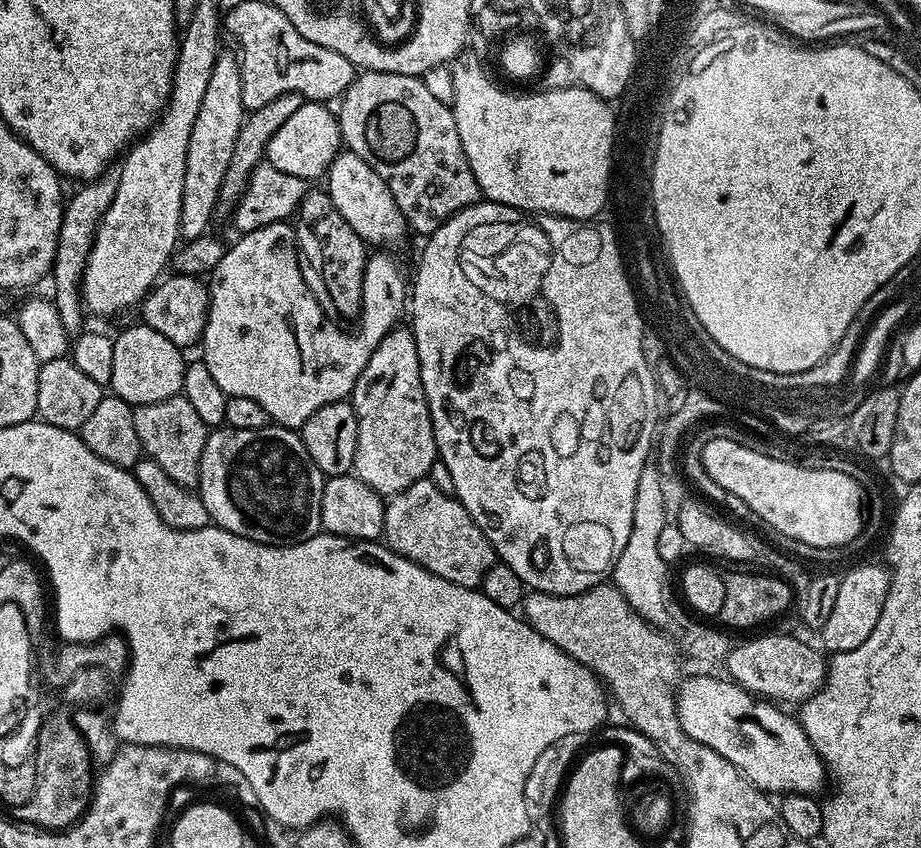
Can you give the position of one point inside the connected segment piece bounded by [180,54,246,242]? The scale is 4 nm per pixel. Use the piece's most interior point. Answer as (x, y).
(222, 113)

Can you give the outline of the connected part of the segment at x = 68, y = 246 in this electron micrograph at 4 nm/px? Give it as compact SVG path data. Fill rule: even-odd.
M110 166L96 180L77 187L80 189L73 194L72 200L70 196L64 206L64 217L60 227L60 237L56 247L56 263L54 265L54 277L56 276L54 303L58 314L62 318L62 326L70 334L79 333L85 327L84 316L86 317L86 309L80 294L84 267L92 249L92 239L96 237L96 228L105 210L108 209L110 202L113 201L114 194L117 193L119 181L119 169Z

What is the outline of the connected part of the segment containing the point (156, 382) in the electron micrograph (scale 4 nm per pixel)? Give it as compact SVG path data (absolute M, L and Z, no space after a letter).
M137 322L119 337L113 339L114 374L110 385L115 395L121 396L127 404L139 406L153 404L171 396L181 395L184 386L185 353L177 348L170 338L162 338L158 330Z

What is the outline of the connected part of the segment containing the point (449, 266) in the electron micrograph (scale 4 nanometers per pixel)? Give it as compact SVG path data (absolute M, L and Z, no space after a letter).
M455 212L427 237L428 245L425 246L424 253L420 256L420 265L416 268L416 281L413 284L411 281L410 284L410 327L412 336L416 339L420 377L426 394L428 413L432 419L432 433L436 439L438 459L446 462L446 470L452 479L452 492L460 505L474 518L482 534L486 534L497 557L508 564L510 570L514 570L514 574L518 574L518 578L525 586L551 594L578 595L588 588L597 587L605 579L606 573L615 565L617 556L626 546L626 538L630 538L638 478L644 465L649 463L648 451L652 448L652 431L654 434L658 428L657 381L624 380L628 376L628 371L638 367L640 359L644 356L644 344L640 338L644 334L646 320L642 315L641 305L636 305L632 284L624 273L626 265L618 258L618 236L615 236L606 225L596 224L600 222L570 220L562 216L544 214L539 217L538 222L542 230L546 230L555 253L554 262L550 263L542 283L542 296L548 299L547 307L552 307L556 311L556 348L531 348L516 333L514 320L506 318L505 313L493 303L489 303L484 296L476 296L477 290L470 285L467 273L461 267L457 267L457 260L452 260L452 252L448 252L448 244L452 244L456 228L464 228L468 221L469 217L464 212Z

